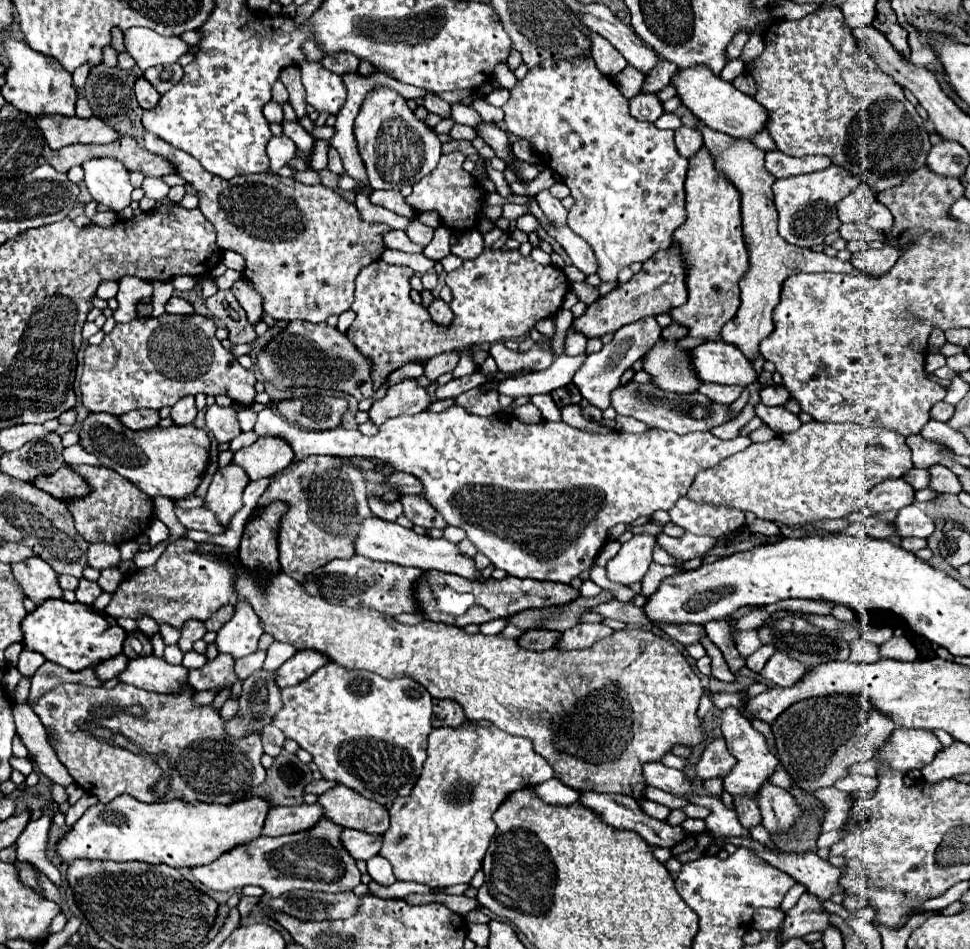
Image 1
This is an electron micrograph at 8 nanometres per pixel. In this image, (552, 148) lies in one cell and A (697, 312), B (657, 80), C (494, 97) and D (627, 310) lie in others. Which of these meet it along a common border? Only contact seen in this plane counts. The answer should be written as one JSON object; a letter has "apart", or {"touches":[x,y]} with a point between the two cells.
{"A":{"touches":[684,201]},"B":"apart","C":{"touches":[507,100]},"D":{"touches":[655,253]}}

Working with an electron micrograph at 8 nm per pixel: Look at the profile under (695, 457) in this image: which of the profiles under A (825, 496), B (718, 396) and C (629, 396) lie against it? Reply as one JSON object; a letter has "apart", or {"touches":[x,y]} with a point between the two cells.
{"A":{"touches":[716,465]},"B":"apart","C":{"touches":[679,433]}}

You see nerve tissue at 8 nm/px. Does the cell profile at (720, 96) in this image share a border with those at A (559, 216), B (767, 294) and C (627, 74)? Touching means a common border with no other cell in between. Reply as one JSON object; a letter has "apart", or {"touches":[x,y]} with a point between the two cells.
{"A":"apart","B":{"touches":[723,132]},"C":"apart"}

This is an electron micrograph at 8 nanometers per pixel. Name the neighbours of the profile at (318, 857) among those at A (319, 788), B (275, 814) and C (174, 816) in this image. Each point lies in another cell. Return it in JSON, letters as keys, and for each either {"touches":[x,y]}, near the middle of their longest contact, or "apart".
{"A":"apart","B":{"touches":[293,833]},"C":{"touches":[227,852]}}

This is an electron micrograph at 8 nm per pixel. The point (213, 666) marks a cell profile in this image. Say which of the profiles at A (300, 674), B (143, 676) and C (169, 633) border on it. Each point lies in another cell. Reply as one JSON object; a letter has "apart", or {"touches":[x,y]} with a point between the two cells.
{"A":"apart","B":{"touches":[188,679]},"C":"apart"}

